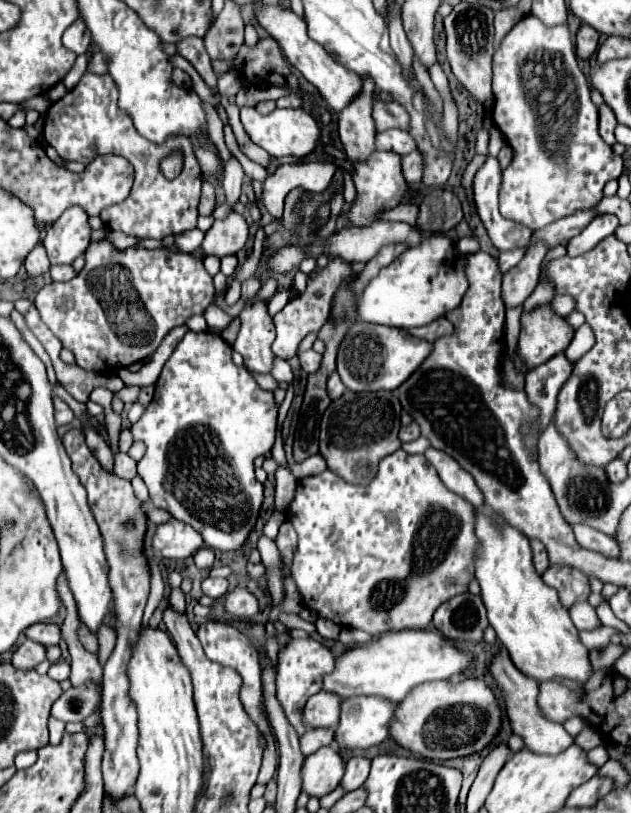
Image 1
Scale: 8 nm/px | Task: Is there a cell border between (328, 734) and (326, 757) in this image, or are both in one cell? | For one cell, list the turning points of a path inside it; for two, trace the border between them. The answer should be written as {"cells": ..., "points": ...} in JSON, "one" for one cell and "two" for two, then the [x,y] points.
{"cells":"two","points":[[305,756],[311,755],[312,753],[318,751],[318,749],[321,749],[325,746],[336,747]]}

